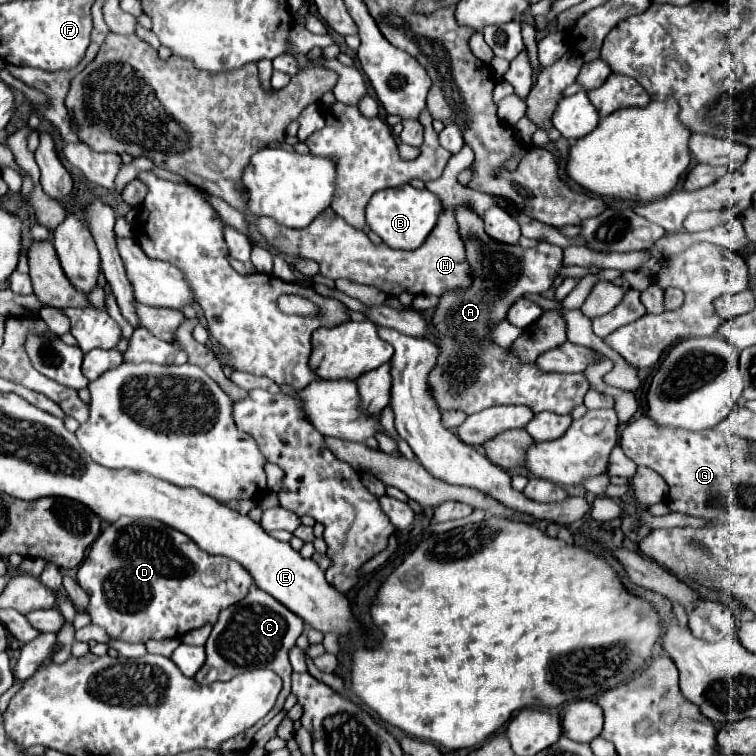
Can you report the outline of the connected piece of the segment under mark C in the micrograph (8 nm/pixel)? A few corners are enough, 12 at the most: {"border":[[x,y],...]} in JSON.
{"border":[[252,586],[220,612],[198,684],[252,668],[284,680],[278,702],[224,750],[246,752],[290,694],[304,622]]}

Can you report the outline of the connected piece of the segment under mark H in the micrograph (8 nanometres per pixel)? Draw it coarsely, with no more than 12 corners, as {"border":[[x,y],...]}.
{"border":[[332,208],[308,228],[256,228],[320,274],[386,294],[472,284],[452,210],[418,250],[372,244]]}

